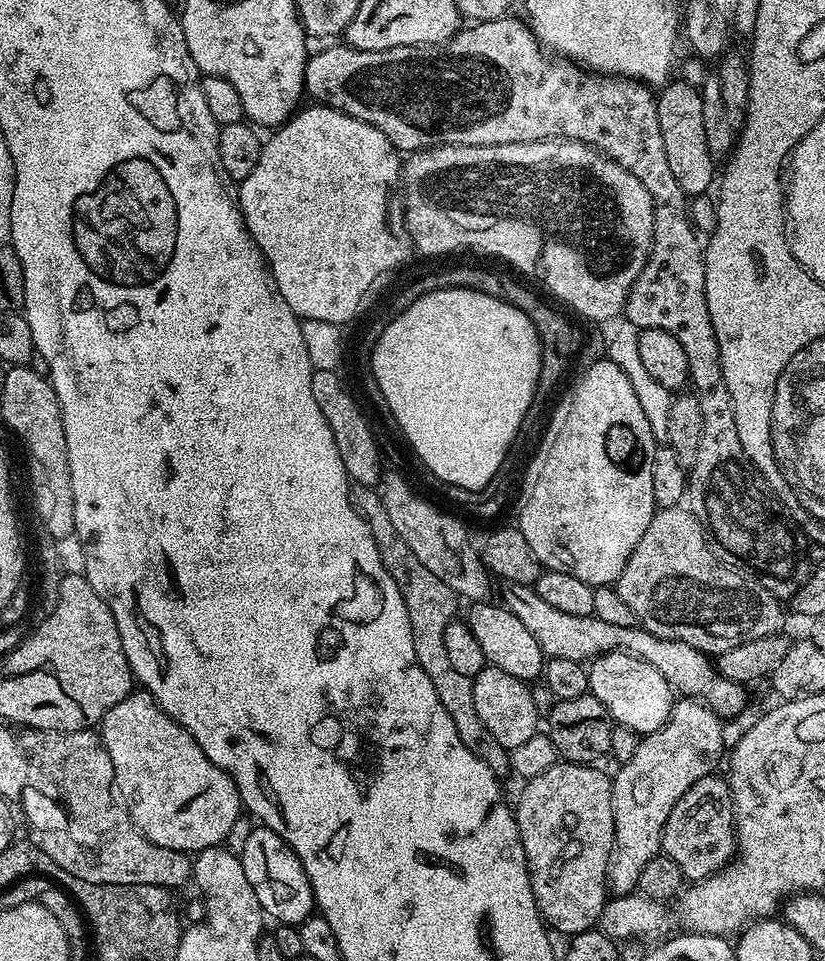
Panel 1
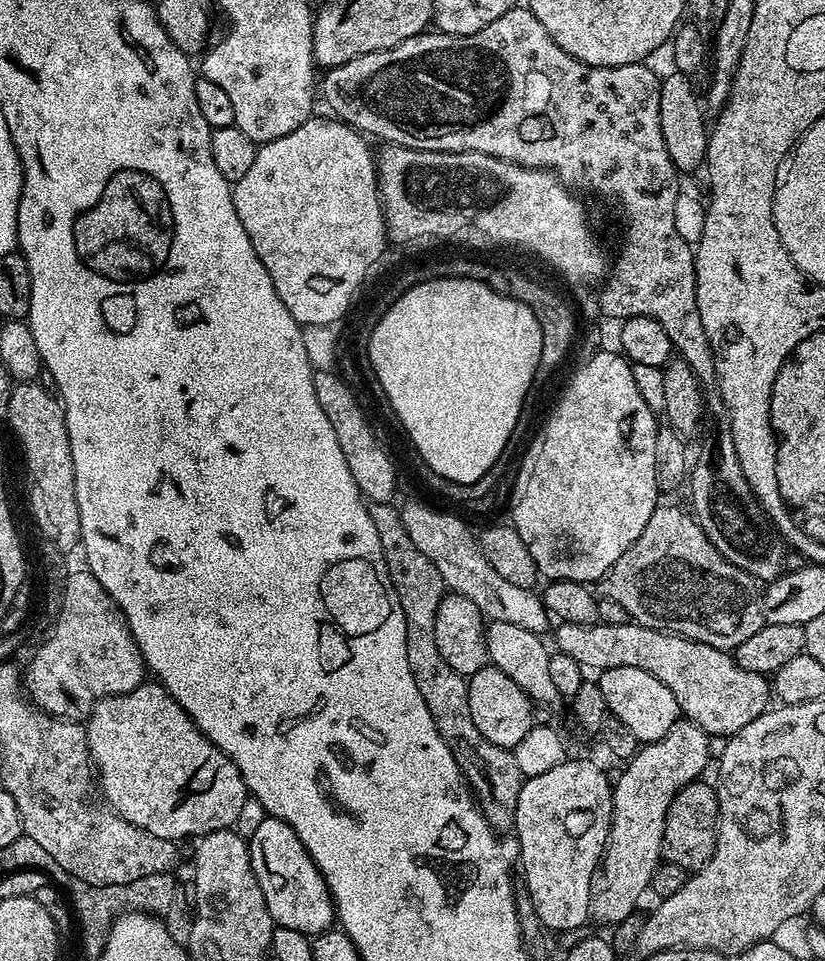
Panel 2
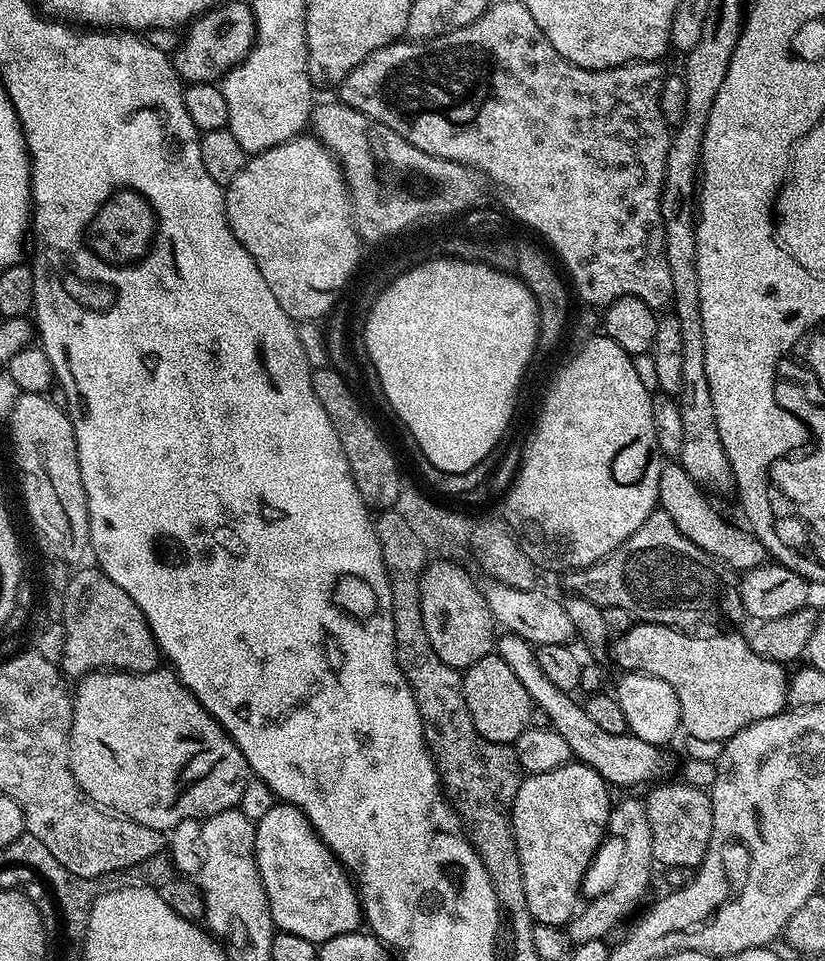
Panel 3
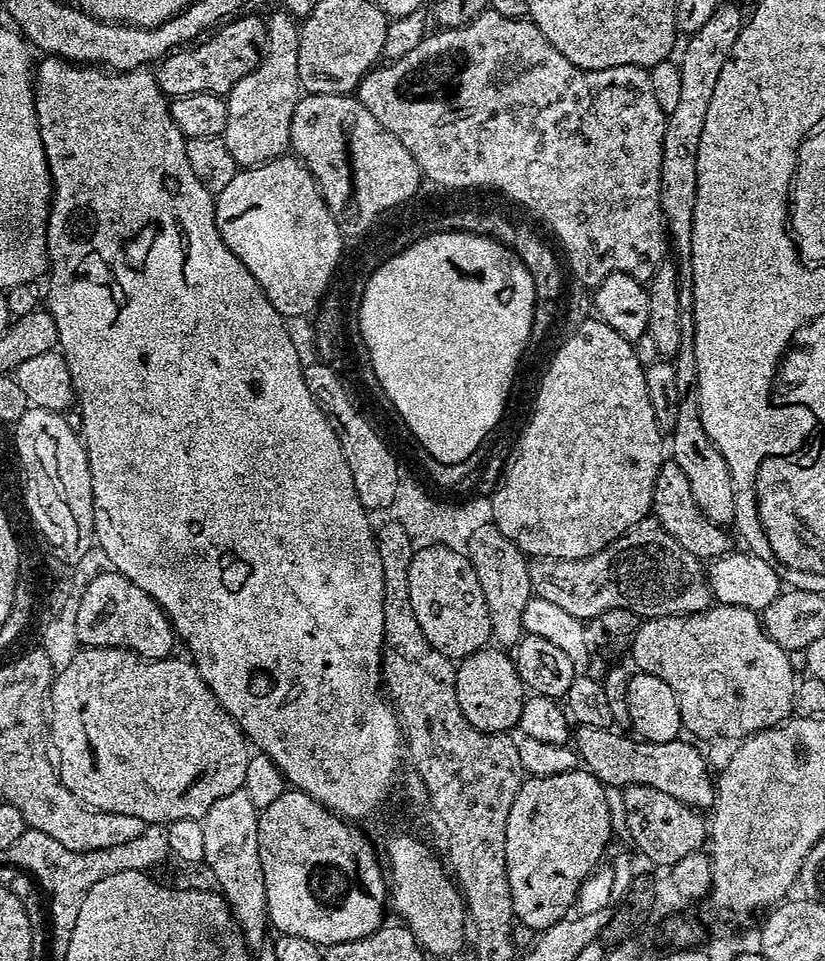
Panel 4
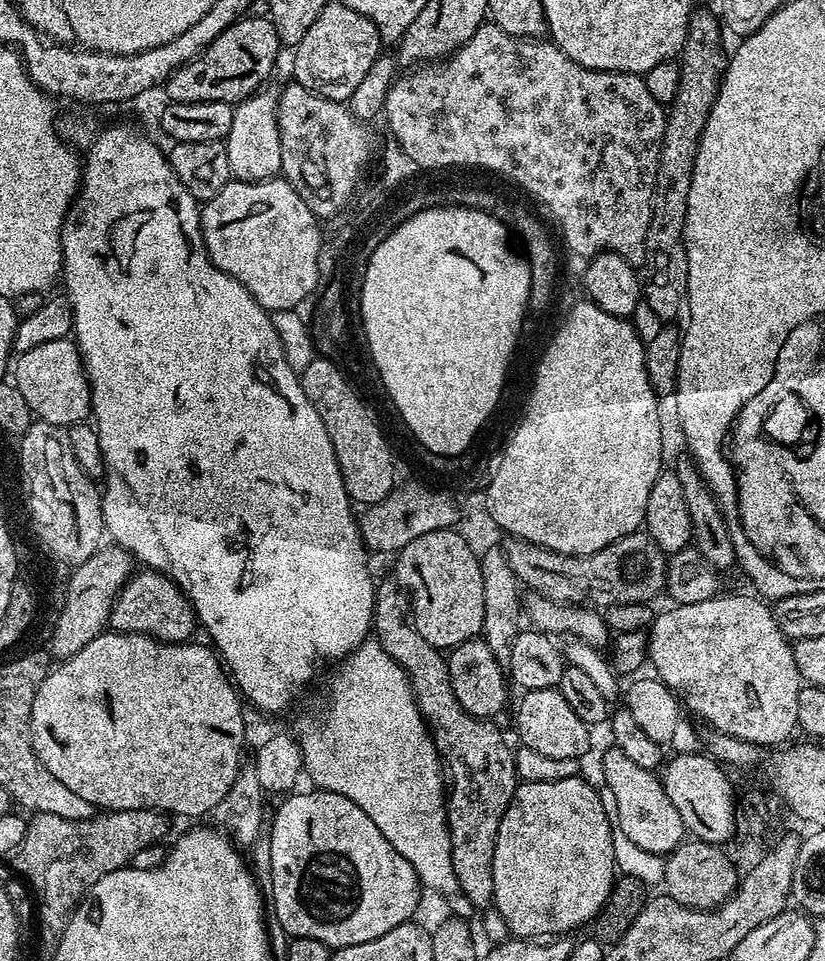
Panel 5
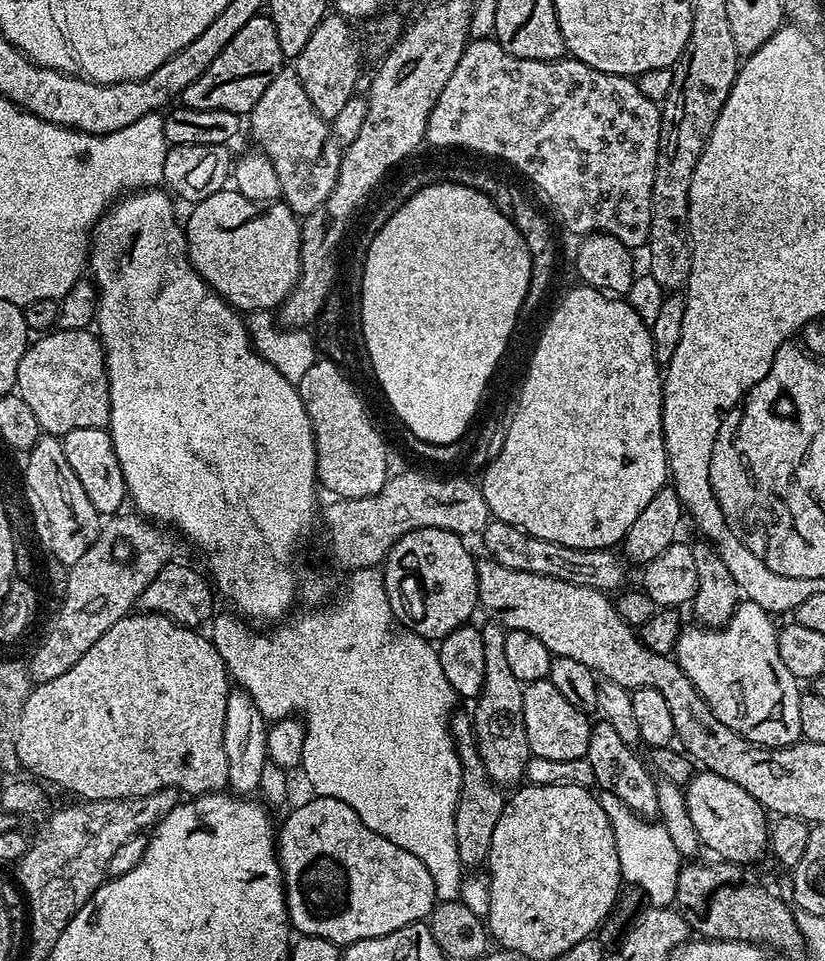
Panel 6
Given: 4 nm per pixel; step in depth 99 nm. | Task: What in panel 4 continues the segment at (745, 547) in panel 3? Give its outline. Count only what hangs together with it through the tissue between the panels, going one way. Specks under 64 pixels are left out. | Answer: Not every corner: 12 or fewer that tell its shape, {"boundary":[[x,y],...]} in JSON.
{"boundary":[[672,459],[658,470],[652,512],[701,562],[730,551],[728,532],[694,502]]}

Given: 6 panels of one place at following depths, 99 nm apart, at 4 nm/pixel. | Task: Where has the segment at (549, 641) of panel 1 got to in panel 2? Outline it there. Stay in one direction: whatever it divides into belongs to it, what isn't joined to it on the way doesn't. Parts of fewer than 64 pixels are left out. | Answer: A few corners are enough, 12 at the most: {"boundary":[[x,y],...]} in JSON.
{"boundary":[[557,623],[585,670],[654,674],[683,719],[733,736],[770,684],[731,651],[645,624]]}

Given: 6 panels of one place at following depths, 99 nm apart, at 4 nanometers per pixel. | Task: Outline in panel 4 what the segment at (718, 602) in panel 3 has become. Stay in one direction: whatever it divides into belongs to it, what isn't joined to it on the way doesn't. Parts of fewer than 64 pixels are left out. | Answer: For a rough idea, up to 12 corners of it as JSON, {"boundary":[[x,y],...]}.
{"boundary":[[649,514],[598,554],[529,559],[536,596],[585,622],[713,603],[705,565]]}

